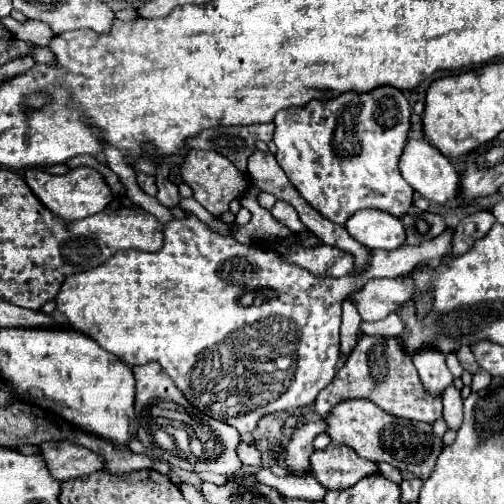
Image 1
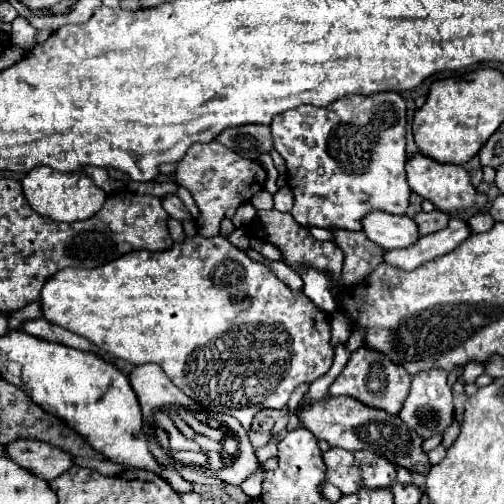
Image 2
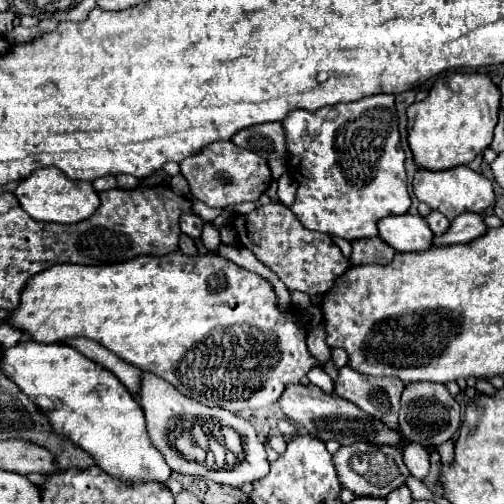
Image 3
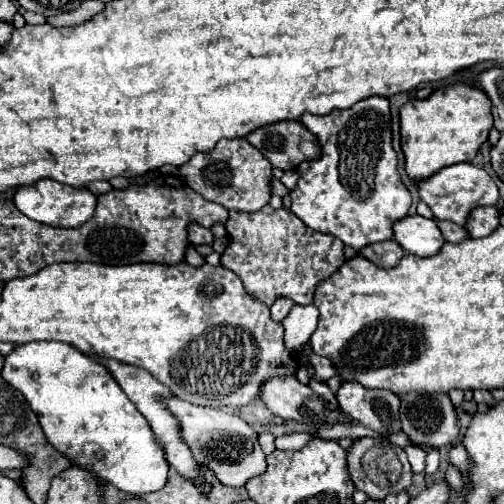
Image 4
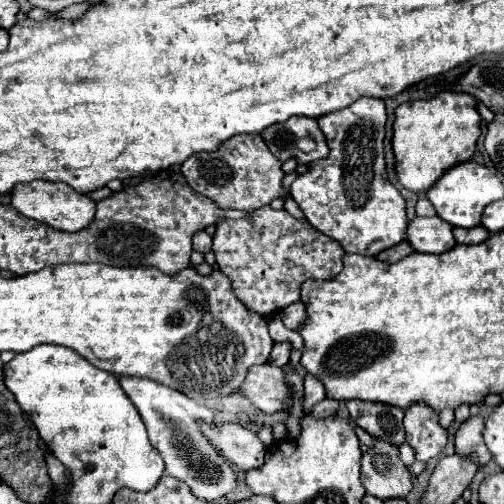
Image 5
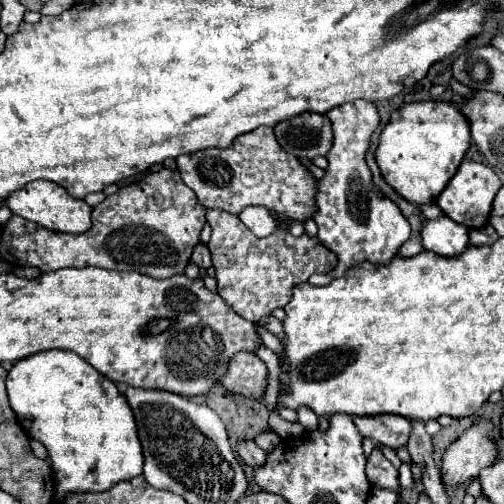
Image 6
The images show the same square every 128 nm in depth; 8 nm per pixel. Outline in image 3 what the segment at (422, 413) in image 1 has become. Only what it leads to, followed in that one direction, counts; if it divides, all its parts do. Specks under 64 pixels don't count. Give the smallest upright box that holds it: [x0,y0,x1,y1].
[334,368,404,428]

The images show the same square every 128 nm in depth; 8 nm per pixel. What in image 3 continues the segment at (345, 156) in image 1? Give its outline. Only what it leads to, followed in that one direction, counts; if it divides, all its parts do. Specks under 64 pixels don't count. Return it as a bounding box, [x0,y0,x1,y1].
[284,96,410,242]

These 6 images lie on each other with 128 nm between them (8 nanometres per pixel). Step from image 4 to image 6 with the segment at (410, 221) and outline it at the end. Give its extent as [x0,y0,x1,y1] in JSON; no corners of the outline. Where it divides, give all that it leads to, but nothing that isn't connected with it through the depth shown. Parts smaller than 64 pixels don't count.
[422,216,468,256]

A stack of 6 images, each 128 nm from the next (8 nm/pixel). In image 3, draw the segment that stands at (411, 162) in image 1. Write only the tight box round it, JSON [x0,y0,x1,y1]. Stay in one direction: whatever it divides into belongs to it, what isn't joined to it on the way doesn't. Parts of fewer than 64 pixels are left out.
[414,166,494,220]

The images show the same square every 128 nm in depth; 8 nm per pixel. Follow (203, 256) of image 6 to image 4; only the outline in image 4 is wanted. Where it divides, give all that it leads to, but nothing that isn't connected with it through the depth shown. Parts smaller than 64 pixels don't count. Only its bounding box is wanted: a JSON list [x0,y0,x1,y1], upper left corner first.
[188,226,214,246]

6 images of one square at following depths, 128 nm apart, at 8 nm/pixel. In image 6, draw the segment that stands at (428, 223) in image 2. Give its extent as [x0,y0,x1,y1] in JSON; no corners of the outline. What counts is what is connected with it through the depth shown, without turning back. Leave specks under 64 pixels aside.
[470,224,494,246]

